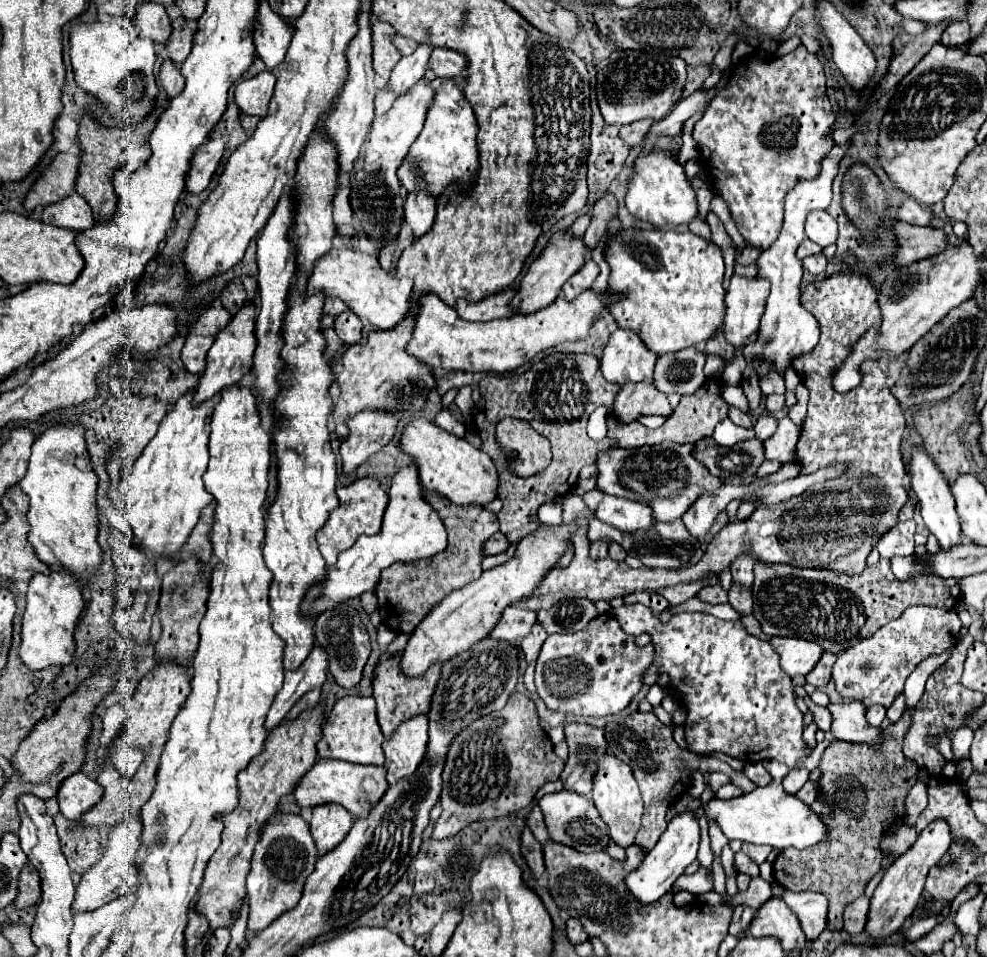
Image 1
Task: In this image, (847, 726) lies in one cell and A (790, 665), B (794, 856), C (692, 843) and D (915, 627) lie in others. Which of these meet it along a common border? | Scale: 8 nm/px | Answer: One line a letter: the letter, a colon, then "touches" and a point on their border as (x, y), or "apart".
A: apart
B: touches (854, 742)
C: apart
D: touches (856, 700)

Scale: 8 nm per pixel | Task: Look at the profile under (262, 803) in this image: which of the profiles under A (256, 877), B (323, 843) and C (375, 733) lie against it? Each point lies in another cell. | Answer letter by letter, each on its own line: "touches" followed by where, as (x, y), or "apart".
A: touches (253, 851)
B: apart
C: touches (321, 735)

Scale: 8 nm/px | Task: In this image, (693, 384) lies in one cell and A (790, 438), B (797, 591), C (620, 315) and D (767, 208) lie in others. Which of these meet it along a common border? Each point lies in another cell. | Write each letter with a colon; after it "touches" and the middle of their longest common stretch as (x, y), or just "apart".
A: apart
B: apart
C: touches (678, 351)
D: apart

